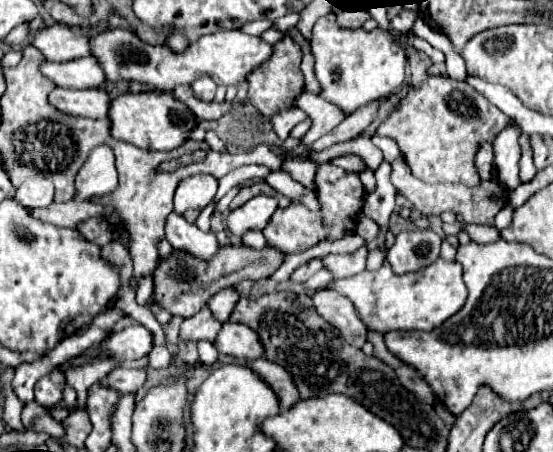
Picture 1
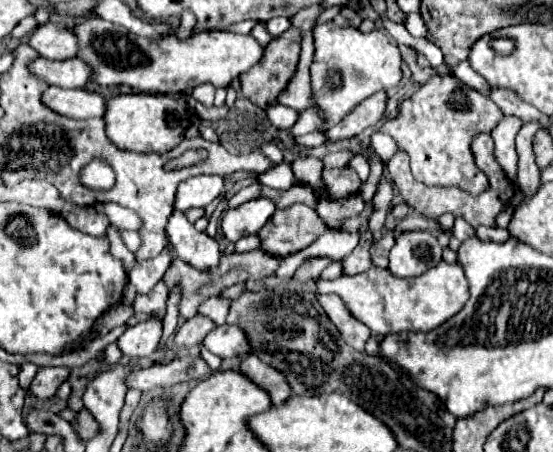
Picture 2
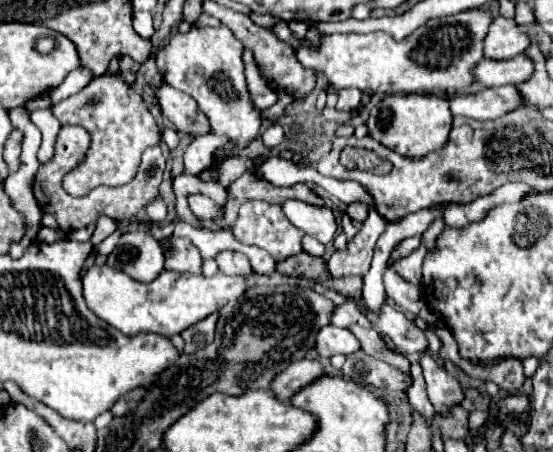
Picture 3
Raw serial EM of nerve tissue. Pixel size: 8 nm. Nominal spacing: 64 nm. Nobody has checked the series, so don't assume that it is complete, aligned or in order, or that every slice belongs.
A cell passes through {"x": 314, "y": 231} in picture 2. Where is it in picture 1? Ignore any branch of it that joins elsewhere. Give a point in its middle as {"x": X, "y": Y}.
{"x": 294, "y": 230}

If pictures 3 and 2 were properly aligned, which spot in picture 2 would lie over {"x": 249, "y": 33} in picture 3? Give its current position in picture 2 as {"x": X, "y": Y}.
{"x": 303, "y": 33}

